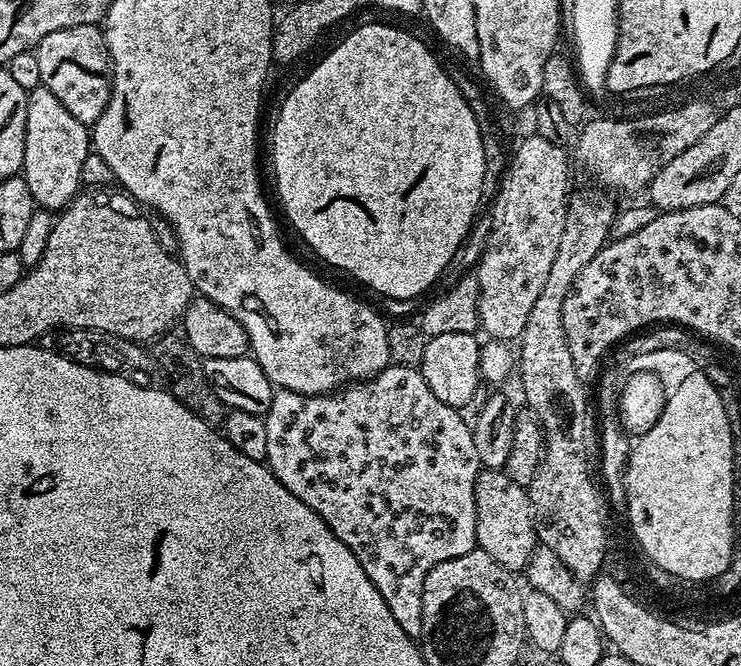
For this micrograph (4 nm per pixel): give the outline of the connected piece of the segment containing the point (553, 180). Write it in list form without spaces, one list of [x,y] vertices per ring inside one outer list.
[[[534,135],[532,137],[526,137],[524,139],[521,139],[519,143],[516,145],[516,153],[513,154],[511,153],[510,159],[507,161],[506,167],[498,181],[498,191],[495,193],[496,196],[496,213],[493,214],[492,216],[492,229],[489,230],[488,232],[488,245],[485,246],[484,248],[484,253],[481,254],[480,256],[480,261],[477,262],[476,264],[476,276],[474,275],[474,283],[476,286],[476,318],[478,321],[478,328],[479,331],[484,331],[486,335],[488,335],[488,338],[491,338],[493,341],[496,342],[512,342],[515,341],[517,338],[520,337],[522,334],[522,330],[524,329],[524,326],[526,324],[526,318],[530,318],[530,310],[534,306],[534,302],[538,298],[538,294],[542,294],[542,286],[546,286],[546,277],[550,275],[550,266],[554,266],[554,254],[558,254],[558,241],[559,239],[562,238],[562,226],[564,225],[565,222],[565,216],[566,216],[566,210],[568,209],[568,198],[570,195],[570,187],[568,188],[568,158],[570,162],[570,156],[568,153],[568,156],[566,153],[564,153],[565,149],[561,147],[559,144],[555,144],[554,142],[546,142],[546,138],[542,138],[541,136]]]

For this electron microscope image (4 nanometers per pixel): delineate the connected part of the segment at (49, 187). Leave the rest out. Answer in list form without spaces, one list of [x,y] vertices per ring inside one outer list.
[[[43,86],[32,89],[26,106],[26,150],[22,175],[37,209],[56,214],[77,199],[79,192],[76,191],[82,188],[82,162],[86,162],[89,151],[89,129],[62,106],[50,90]]]

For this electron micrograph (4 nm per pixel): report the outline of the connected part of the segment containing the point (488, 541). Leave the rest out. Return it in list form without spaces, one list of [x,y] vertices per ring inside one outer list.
[[[480,470],[476,473],[476,485],[474,486],[474,502],[476,503],[476,542],[482,549],[486,550],[486,554],[490,554],[490,558],[494,558],[494,562],[501,564],[503,568],[509,570],[523,569],[527,565],[529,557],[532,556],[533,548],[537,547],[536,530],[532,526],[532,509],[528,507],[528,493],[525,485],[514,482],[502,470]]]

